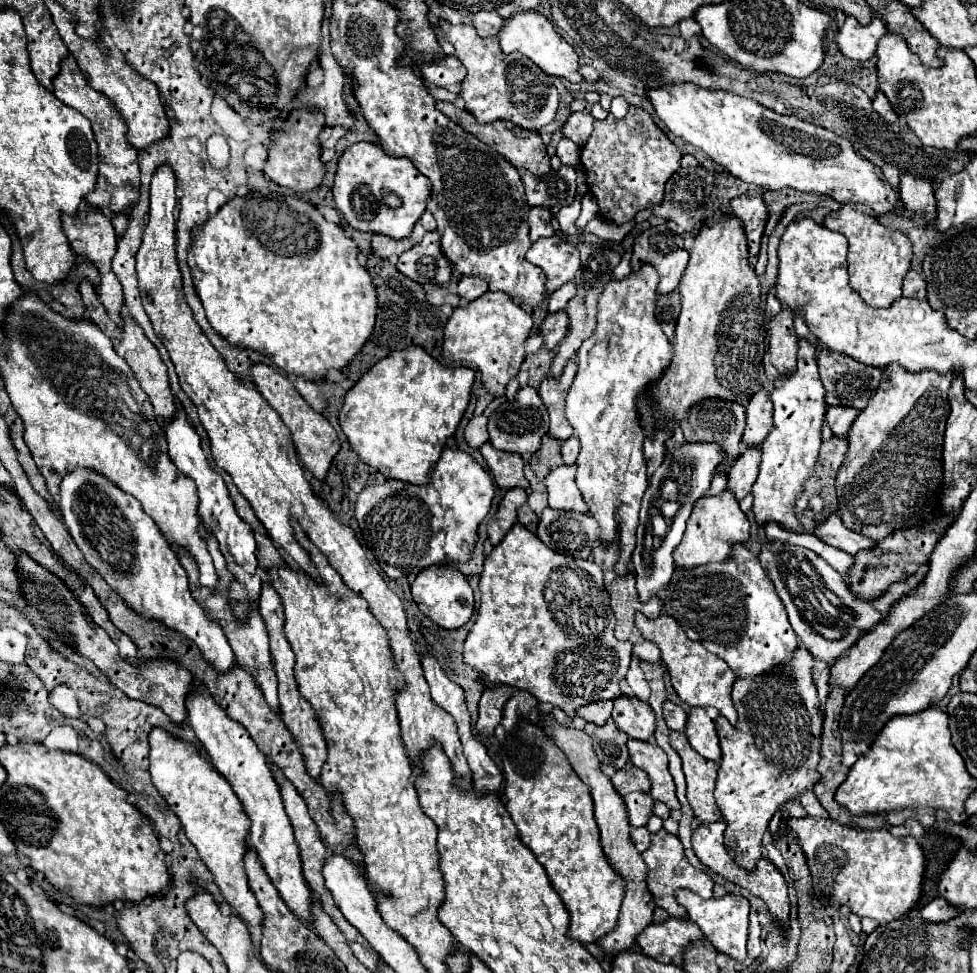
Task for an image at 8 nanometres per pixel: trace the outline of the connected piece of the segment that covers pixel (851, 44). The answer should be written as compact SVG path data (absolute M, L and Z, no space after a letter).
M847 16L845 24L839 28L835 36L835 44L843 56L863 62L875 54L877 42L885 34L887 28L883 26L883 20L877 16L873 16L873 20L867 26L861 26L855 18Z

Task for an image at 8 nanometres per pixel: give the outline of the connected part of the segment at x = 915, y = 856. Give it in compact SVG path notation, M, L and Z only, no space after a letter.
M789 818L787 826L799 836L801 848L807 856L807 864L813 878L815 896L821 904L827 906L847 906L859 918L873 918L879 924L887 924L893 920L903 918L921 898L923 894L923 874L925 874L925 858L923 850L915 838L895 838L889 830L861 830L853 826L839 824L831 818Z

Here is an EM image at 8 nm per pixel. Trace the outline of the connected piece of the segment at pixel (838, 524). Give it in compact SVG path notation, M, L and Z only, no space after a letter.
M831 514L823 524L817 526L815 534L829 546L835 546L851 556L855 556L859 550L871 550L875 546L875 540L865 538L863 534L857 534L843 526L841 518L837 514Z

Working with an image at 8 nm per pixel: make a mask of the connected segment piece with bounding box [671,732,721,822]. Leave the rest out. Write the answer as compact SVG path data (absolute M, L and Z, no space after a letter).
M671 732L671 746L683 760L683 772L687 778L687 800L701 822L721 820L721 812L713 798L719 764L697 754L683 732Z

